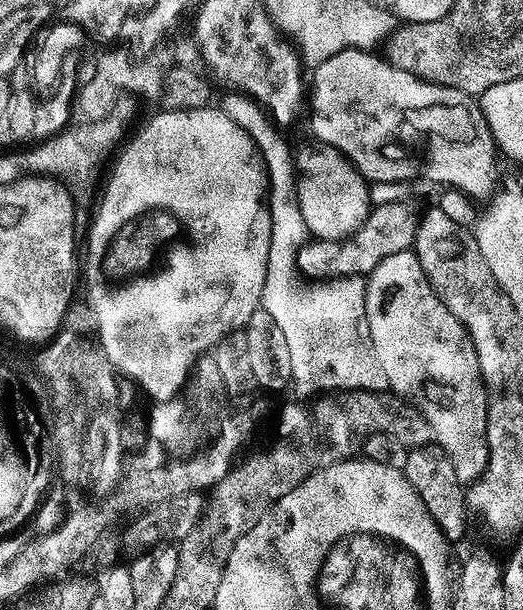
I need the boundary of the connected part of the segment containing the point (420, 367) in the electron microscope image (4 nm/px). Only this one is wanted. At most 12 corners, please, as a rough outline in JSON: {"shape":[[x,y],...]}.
{"shape":[[414,250],[371,272],[390,390],[452,456],[485,447],[470,332]]}

